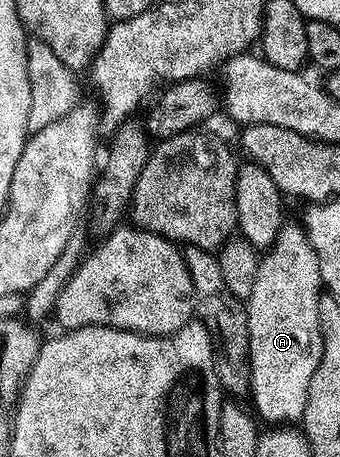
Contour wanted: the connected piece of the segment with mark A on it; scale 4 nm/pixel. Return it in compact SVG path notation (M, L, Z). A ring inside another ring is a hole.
M299 226L283 227L268 254L260 260L258 278L254 281L254 293L250 293L246 301L252 374L251 406L261 420L264 418L270 423L268 425L292 425L295 424L292 423L295 419L296 422L303 420L306 397L310 393L310 377L314 377L314 369L318 369L318 361L322 357L322 333L318 325L318 301L322 294L322 284L318 257Z

